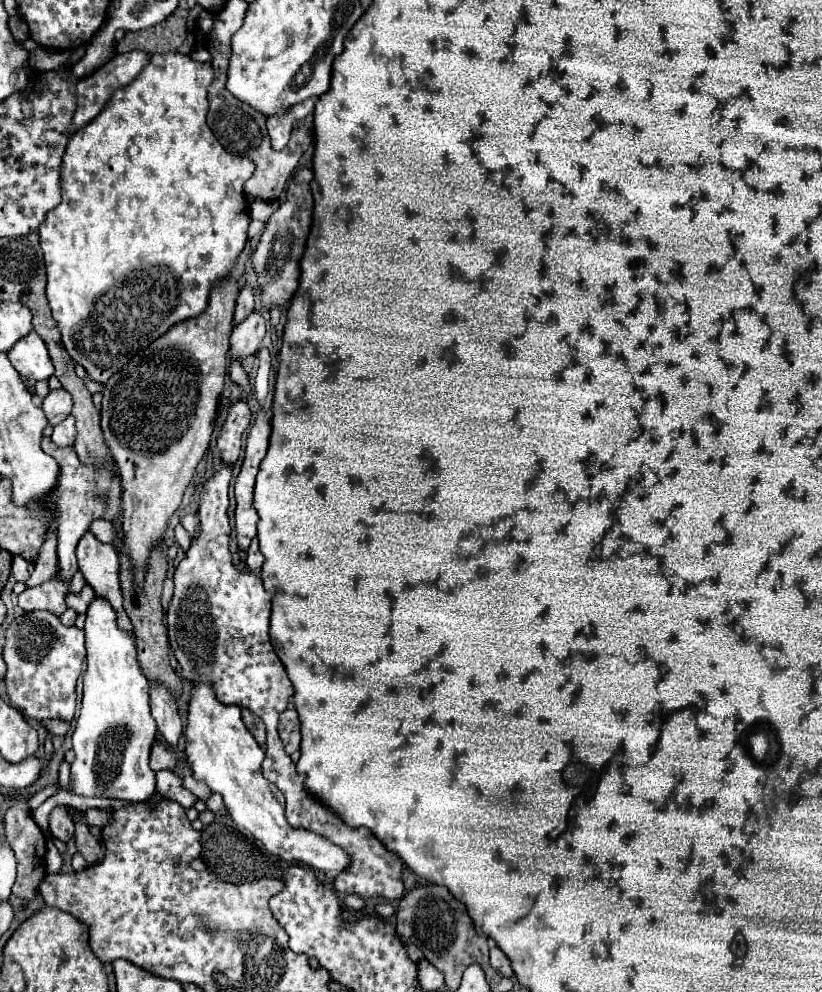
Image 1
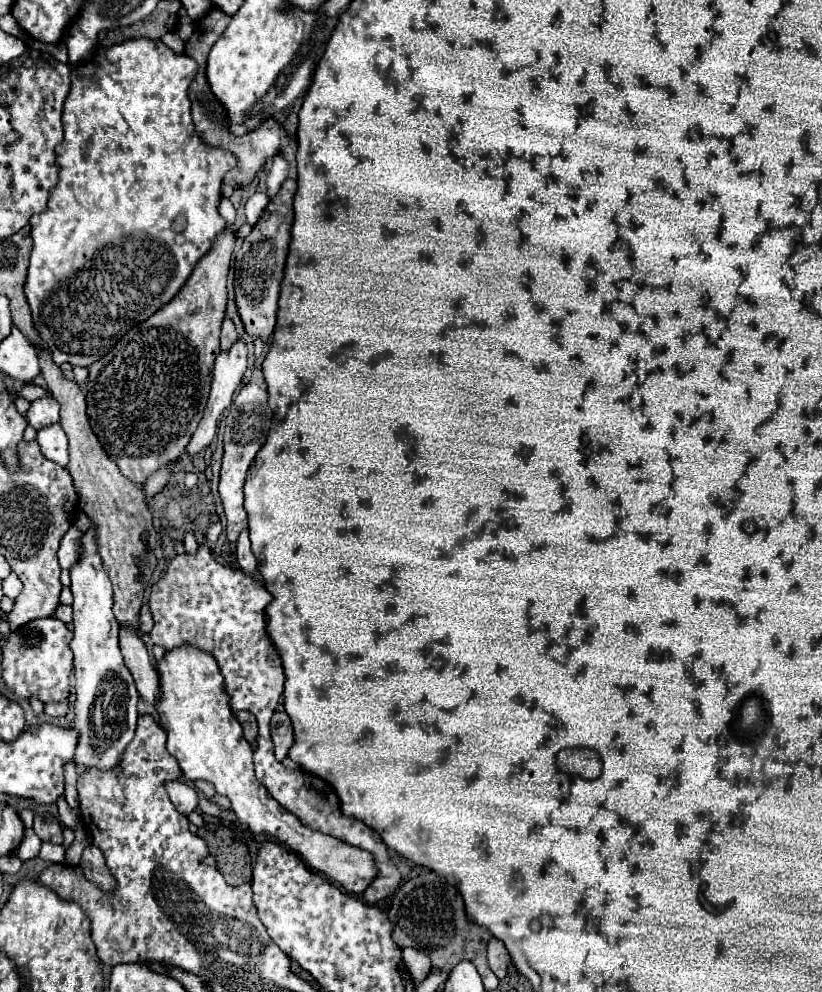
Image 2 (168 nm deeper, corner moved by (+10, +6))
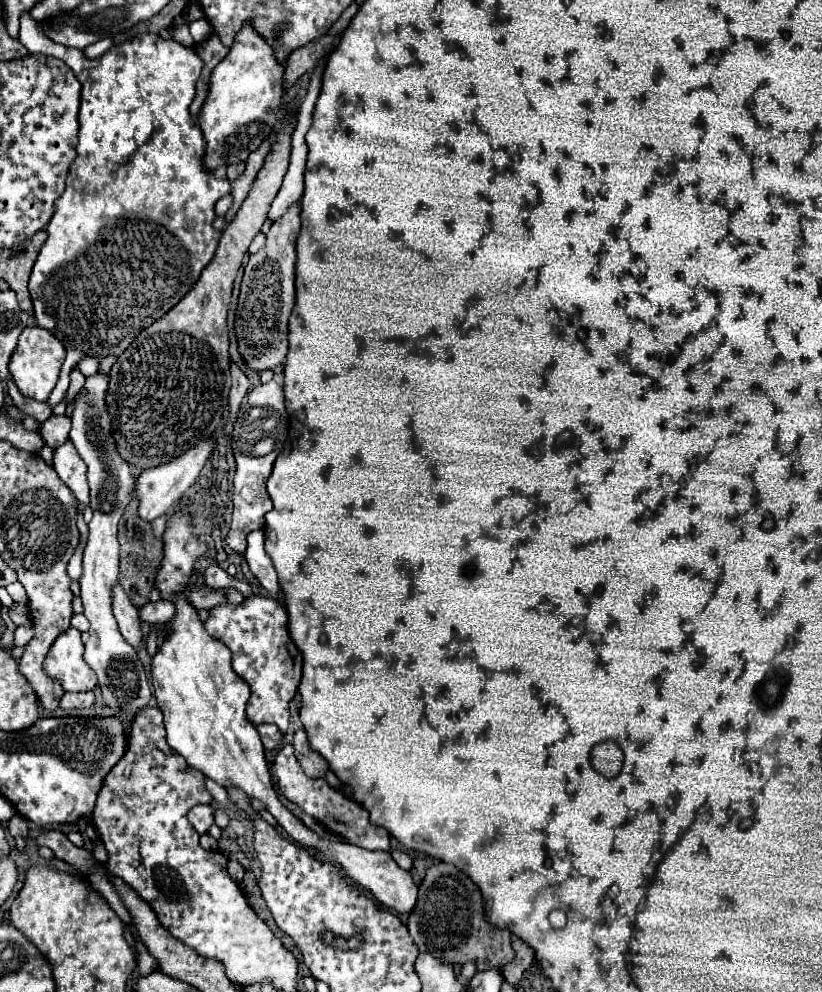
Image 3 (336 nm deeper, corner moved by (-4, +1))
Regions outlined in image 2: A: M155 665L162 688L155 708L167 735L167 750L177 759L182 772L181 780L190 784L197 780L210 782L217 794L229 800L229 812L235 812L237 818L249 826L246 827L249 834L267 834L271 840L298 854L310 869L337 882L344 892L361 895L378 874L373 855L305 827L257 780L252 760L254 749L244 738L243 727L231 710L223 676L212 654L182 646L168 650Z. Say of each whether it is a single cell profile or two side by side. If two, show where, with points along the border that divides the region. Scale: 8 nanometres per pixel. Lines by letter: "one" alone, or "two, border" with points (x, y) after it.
A: one

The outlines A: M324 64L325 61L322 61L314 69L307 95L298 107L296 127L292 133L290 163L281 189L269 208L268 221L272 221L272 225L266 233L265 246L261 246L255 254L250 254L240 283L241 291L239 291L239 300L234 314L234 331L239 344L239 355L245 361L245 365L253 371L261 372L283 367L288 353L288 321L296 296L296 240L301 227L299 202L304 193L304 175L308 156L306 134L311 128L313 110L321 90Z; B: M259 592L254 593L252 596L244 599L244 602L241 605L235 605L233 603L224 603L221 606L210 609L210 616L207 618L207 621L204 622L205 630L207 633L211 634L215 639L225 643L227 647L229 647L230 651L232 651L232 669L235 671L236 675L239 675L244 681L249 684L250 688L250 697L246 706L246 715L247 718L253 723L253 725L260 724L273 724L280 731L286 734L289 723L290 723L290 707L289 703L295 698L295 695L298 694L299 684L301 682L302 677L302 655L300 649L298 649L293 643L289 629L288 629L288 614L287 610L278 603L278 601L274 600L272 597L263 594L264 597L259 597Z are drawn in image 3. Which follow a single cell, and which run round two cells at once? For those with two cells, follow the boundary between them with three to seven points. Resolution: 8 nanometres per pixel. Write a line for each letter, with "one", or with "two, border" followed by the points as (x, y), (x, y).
A: two, border (298, 203), (294, 203), (272, 222)
B: one

